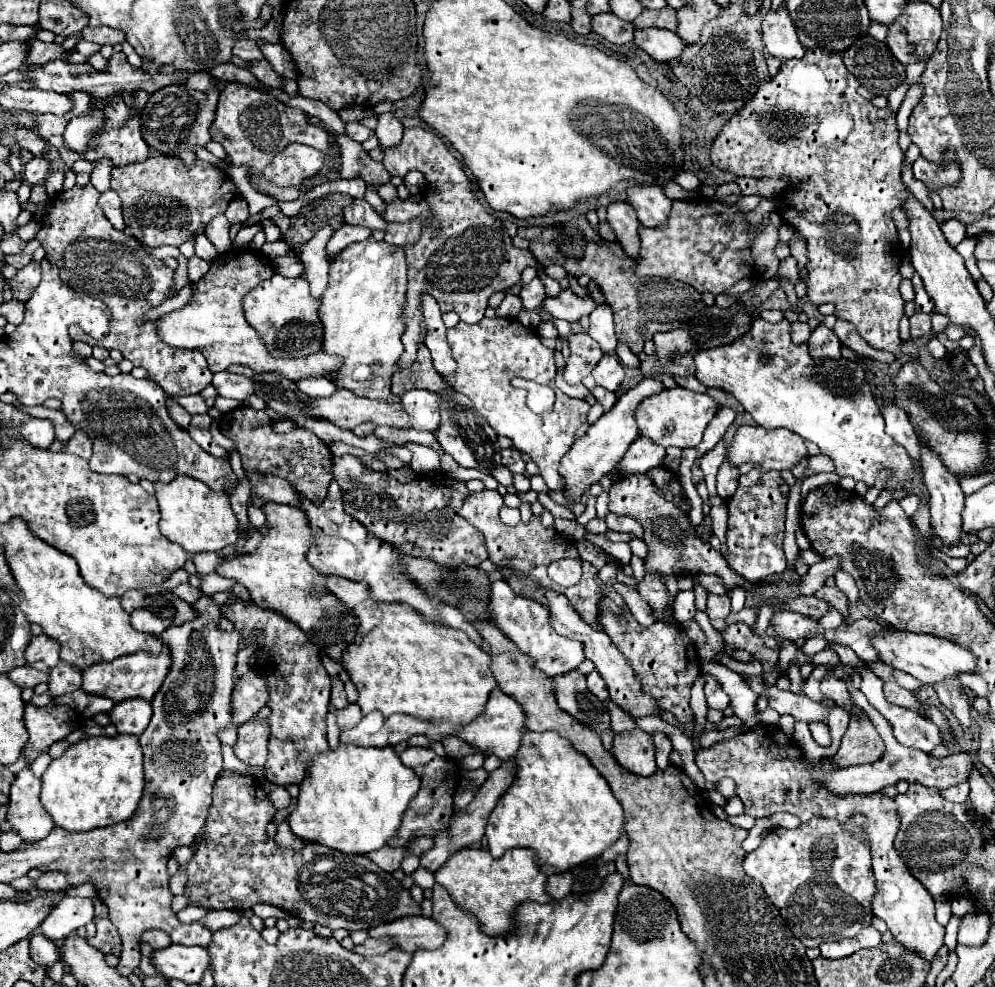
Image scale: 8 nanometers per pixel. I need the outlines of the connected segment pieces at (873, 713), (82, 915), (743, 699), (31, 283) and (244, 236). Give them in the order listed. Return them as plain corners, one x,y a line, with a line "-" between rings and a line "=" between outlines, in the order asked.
837,666
833,670
836,675
845,682
849,692
856,692
856,699
859,699
861,707
864,707
864,711
867,712
872,724
884,741
886,757
878,759
878,761
872,763
872,765
842,767
842,769
836,769
836,771
826,773
826,777
824,777
821,760
825,757
832,757
838,750
841,739
848,728
848,713
838,707
832,707
830,710
827,725
829,726
833,740
832,744
827,747
820,746
814,741
808,723
796,721
793,739
797,744
812,744
812,747
807,745
807,748
804,749
804,757
808,757
808,759
804,759
804,761
806,761
806,763
812,763
812,767
808,765
808,773
818,781
820,787
828,789
828,791
834,793
834,795
854,795
854,793
860,793
860,795
864,793
864,795
866,795
866,793
882,791
882,789
888,787
888,785
896,785
898,781
918,781
918,783
922,783
922,785
926,785
926,787
936,787
936,789
948,789
948,787
954,787
954,785
960,785
960,783
968,783
970,769
976,767
970,753
956,753
956,755
948,755
948,757
938,759
938,757
932,757
930,753
916,751
916,749
910,749
910,747
900,745
893,735
893,730
889,722
869,704
866,696
860,690
854,688
851,678
845,675
843,669
=
64,895
60,899
60,903
50,911
50,917
46,917
40,925
40,931
44,937
52,939
52,941
62,941
66,939
72,931
76,931
78,927
84,927
86,923
90,923
94,919
94,899
92,897
70,897
=
702,663
702,671
714,673
714,677
722,679
722,687
726,689
726,693
730,693
730,707
734,709
734,715
738,715
748,729
758,725
756,693
740,673
734,673
720,663
=
34,261
30,265
26,265
22,271
18,271
14,279
10,279
14,299
20,299
20,301
28,301
36,289
36,285
38,285
38,271
36,271
=
261,224
242,227
236,235
236,238
233,242
233,245
235,246
233,247
235,248
239,247
239,249
245,249
248,246
249,242
252,241
253,237
259,231
263,231
263,227
261,226

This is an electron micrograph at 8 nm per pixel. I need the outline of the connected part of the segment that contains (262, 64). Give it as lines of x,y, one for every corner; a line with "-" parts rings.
264,59
264,61
256,61
250,69
258,81
262,81
266,87
274,87
274,89
282,89
284,79
272,69
272,65

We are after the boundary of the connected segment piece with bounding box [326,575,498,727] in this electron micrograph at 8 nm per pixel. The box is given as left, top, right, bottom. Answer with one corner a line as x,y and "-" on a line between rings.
328,575
326,587
354,609
360,621
360,635
346,649
342,663
358,687
362,713
378,709
384,717
406,713
422,721
450,721
458,727
470,725
484,709
490,691
498,687
490,671
490,655
484,653
466,633
430,623
402,603
380,603
370,595
370,585

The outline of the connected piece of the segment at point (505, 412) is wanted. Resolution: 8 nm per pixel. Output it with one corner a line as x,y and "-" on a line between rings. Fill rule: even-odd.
484,317
480,323
468,325
458,323
448,329
448,343
452,349
452,357
458,363
454,377
446,381
462,395
470,397
474,409
492,425
498,435
504,435
514,441
514,447
526,453
540,469
550,491
564,491
566,479
558,473
558,465
566,449
574,443
576,429
586,421
590,405
582,399
572,399
564,395
554,385
556,365
554,351
544,347
534,329
524,327
518,319
510,317
-
514,377
532,379
540,385
550,385
556,393
554,411
536,415
526,405
526,389
512,387

